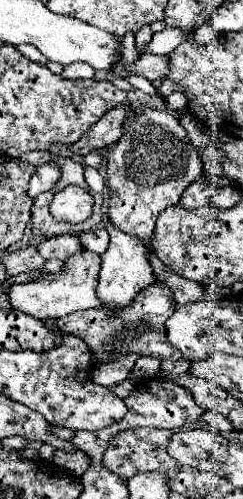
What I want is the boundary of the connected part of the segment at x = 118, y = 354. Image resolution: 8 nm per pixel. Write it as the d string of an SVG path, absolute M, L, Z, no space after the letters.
M153 283L147 289L143 289L136 299L133 299L133 303L129 303L129 307L123 307L121 311L109 311L107 307L77 311L57 319L57 327L61 331L81 337L89 345L93 359L97 363L115 363L127 357L129 353L143 355L143 357L151 355L161 361L183 359L179 351L171 343L167 343L167 335L165 335L165 321L176 309L176 304L173 304L171 297L172 294L169 294L169 289L165 285Z

